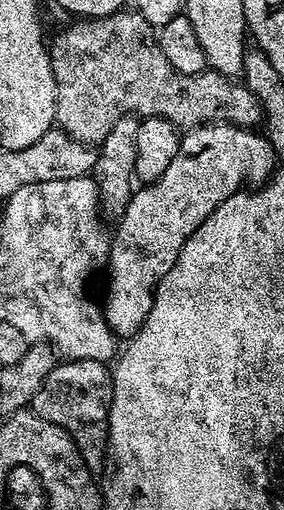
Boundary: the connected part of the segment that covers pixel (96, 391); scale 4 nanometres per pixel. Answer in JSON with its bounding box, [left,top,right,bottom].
[31,360,112,475]

